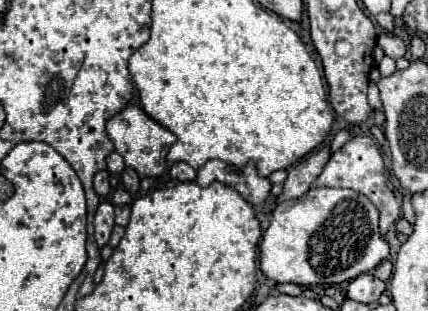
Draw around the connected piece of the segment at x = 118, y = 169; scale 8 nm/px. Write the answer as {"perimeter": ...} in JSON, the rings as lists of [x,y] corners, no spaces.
{"perimeter":[[[112,151],[112,153],[106,157],[106,167],[108,167],[110,173],[122,173],[122,171],[124,171],[124,159],[122,159],[116,151]]]}

